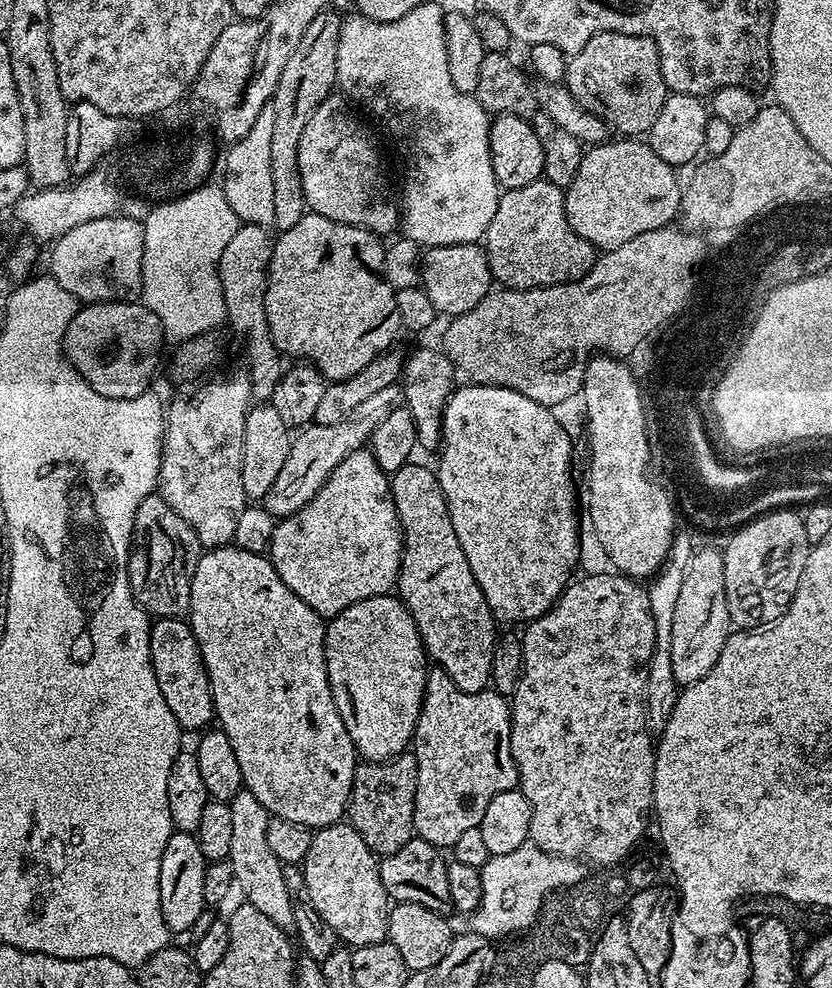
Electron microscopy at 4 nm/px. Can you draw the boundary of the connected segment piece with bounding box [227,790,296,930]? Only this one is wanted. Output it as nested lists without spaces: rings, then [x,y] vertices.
[[[241,790],[230,802],[230,826],[233,832],[230,834],[230,854],[227,861],[232,866],[232,876],[238,887],[244,891],[243,899],[254,906],[254,910],[259,910],[261,914],[266,914],[274,926],[285,930],[295,929],[294,906],[290,898],[290,890],[286,890],[286,878],[284,877],[284,865],[278,858],[274,858],[270,845],[266,843],[266,826],[270,817],[266,806],[254,798],[247,790]]]

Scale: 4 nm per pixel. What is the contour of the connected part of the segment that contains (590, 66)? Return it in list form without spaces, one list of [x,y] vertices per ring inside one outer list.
[[[600,32],[592,36],[582,50],[571,53],[563,83],[583,108],[608,124],[613,133],[624,138],[640,138],[654,126],[662,102],[670,95],[662,78],[662,62],[658,46],[650,38]]]

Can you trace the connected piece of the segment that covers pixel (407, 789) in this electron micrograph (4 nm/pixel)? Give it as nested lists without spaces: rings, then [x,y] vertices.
[[[403,751],[393,760],[357,763],[346,809],[347,823],[362,834],[362,842],[366,842],[377,857],[389,856],[414,838],[415,797],[416,757],[411,751]]]

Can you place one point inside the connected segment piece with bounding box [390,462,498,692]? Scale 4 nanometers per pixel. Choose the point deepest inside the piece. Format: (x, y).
(457, 627)

